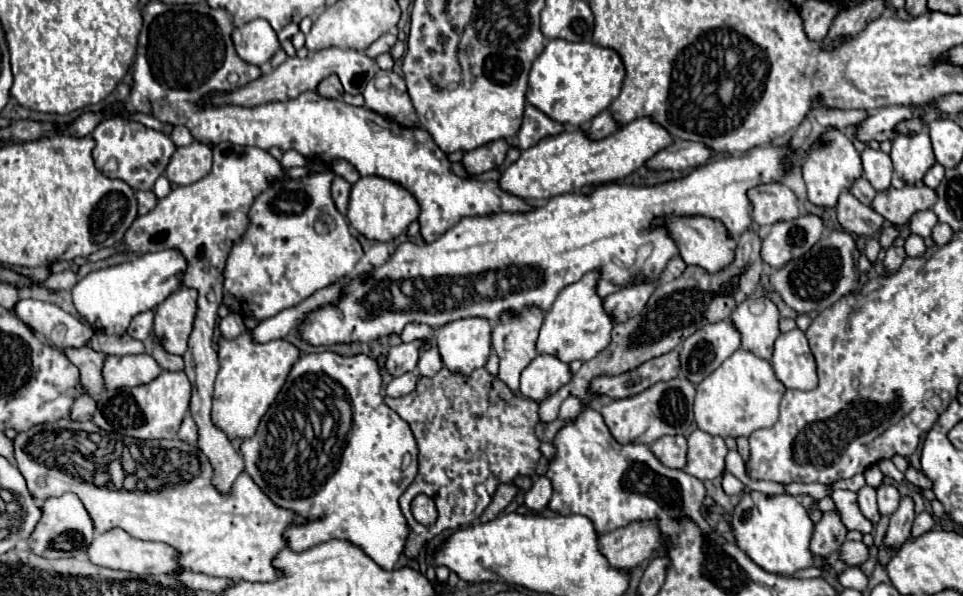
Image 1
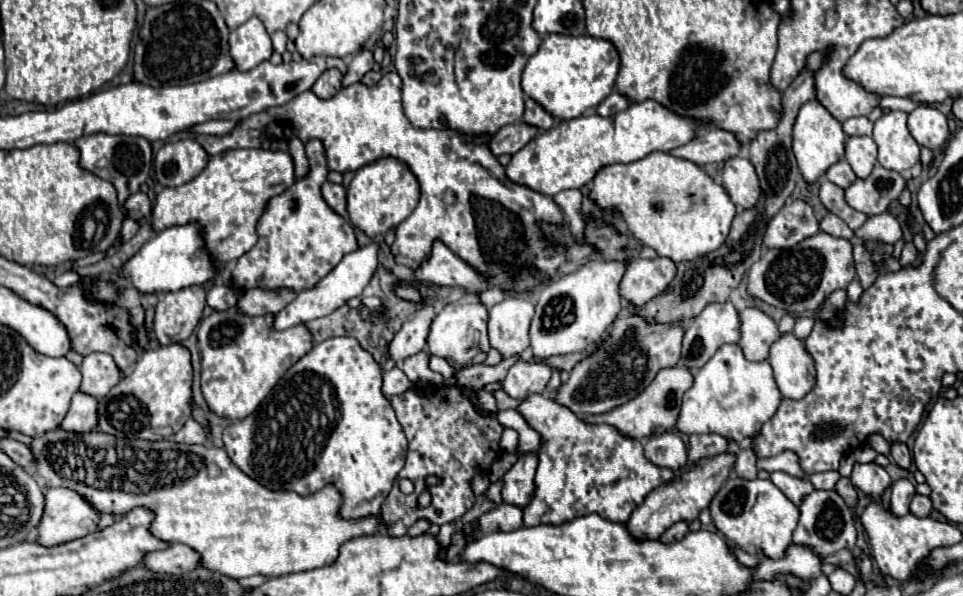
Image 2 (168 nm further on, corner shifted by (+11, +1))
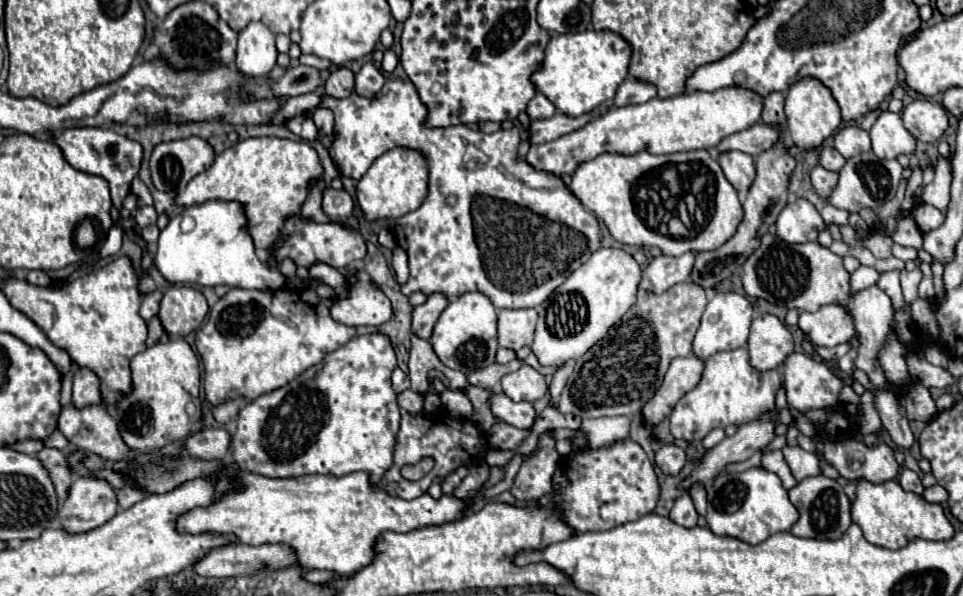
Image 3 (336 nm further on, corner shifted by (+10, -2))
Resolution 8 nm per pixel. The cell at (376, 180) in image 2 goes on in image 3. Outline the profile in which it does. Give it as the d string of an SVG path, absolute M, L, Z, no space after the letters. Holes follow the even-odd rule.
M393 148L381 154L357 184L357 204L369 222L397 220L421 206L427 194L427 166L421 152Z

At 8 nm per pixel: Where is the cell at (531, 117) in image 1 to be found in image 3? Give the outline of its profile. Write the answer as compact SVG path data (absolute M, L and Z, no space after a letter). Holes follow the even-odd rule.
M535 94L535 98L529 102L527 106L527 116L531 120L541 120L541 118L551 118L555 114L555 106L543 96L543 94Z

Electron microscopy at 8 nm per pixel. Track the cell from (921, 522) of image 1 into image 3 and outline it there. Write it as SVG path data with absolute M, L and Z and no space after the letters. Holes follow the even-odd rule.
M931 486L931 488L925 488L923 500L927 500L929 504L943 504L947 500L947 492L941 486Z

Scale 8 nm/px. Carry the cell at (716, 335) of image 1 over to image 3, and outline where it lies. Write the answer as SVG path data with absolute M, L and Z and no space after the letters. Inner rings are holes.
M717 292L713 294L713 298L709 300L703 318L701 318L701 326L695 334L693 340L693 354L699 360L707 360L709 356L713 356L715 352L721 350L735 350L747 344L747 336L749 336L749 326L751 326L751 316L753 316L753 306L751 302L737 294L737 292Z

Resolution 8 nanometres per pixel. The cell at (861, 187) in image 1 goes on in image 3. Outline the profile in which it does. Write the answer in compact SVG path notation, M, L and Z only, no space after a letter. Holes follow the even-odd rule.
M823 146L821 148L821 166L825 170L831 170L831 172L841 172L841 168L845 166L845 158L841 158L841 154L837 154L835 148L829 148L829 146Z

